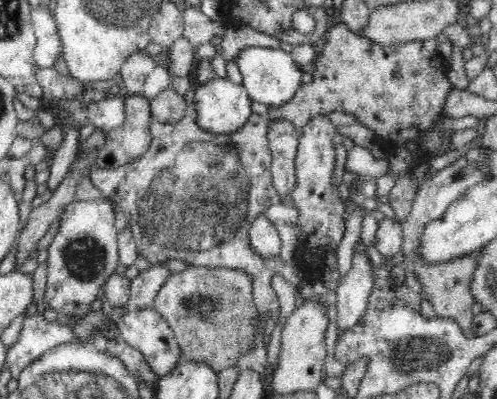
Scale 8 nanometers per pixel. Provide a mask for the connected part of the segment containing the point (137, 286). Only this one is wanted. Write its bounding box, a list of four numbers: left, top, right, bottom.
[125,261,171,311]

